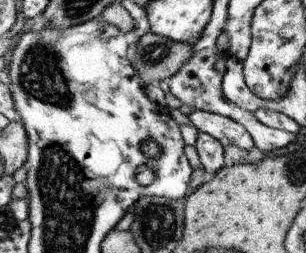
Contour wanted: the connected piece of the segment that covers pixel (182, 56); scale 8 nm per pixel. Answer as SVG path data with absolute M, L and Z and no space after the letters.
M148 32L131 50L130 61L143 85L156 80L167 81L192 56L193 42L176 42Z

